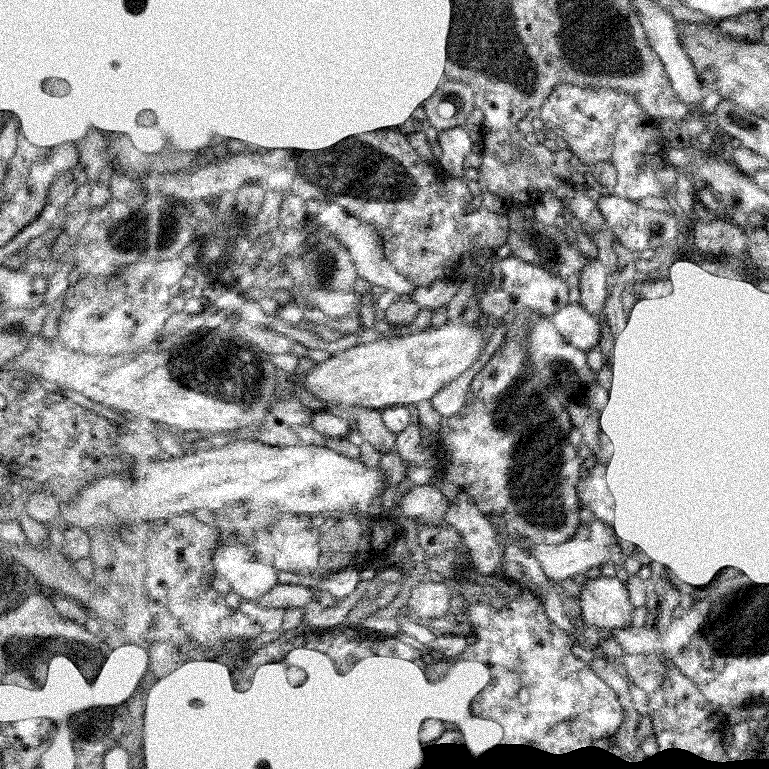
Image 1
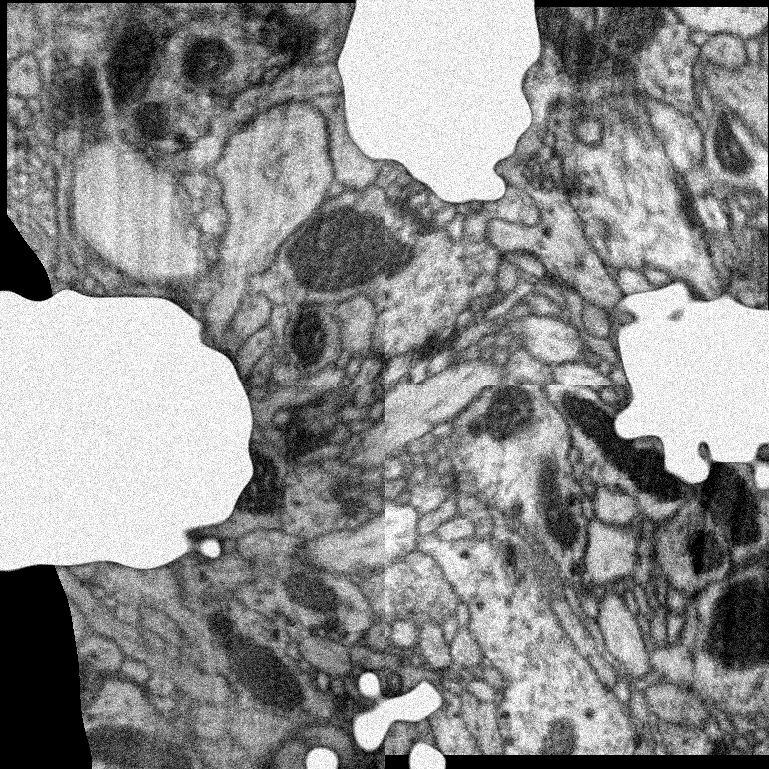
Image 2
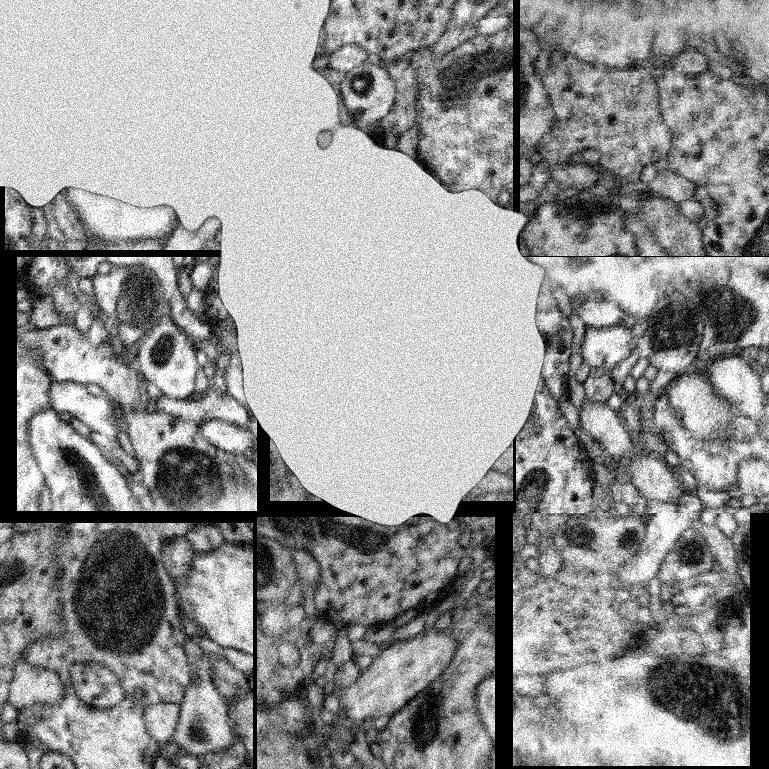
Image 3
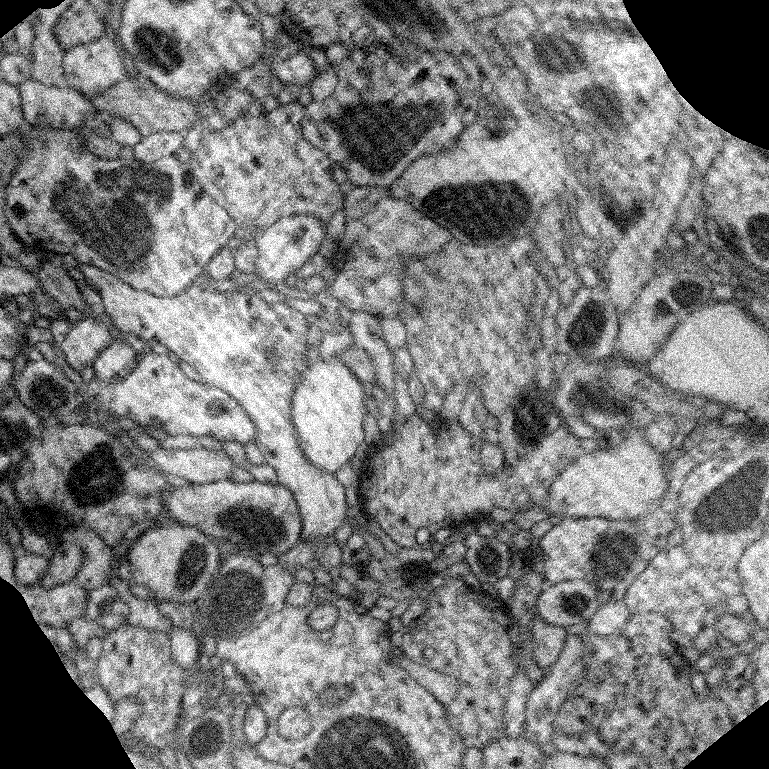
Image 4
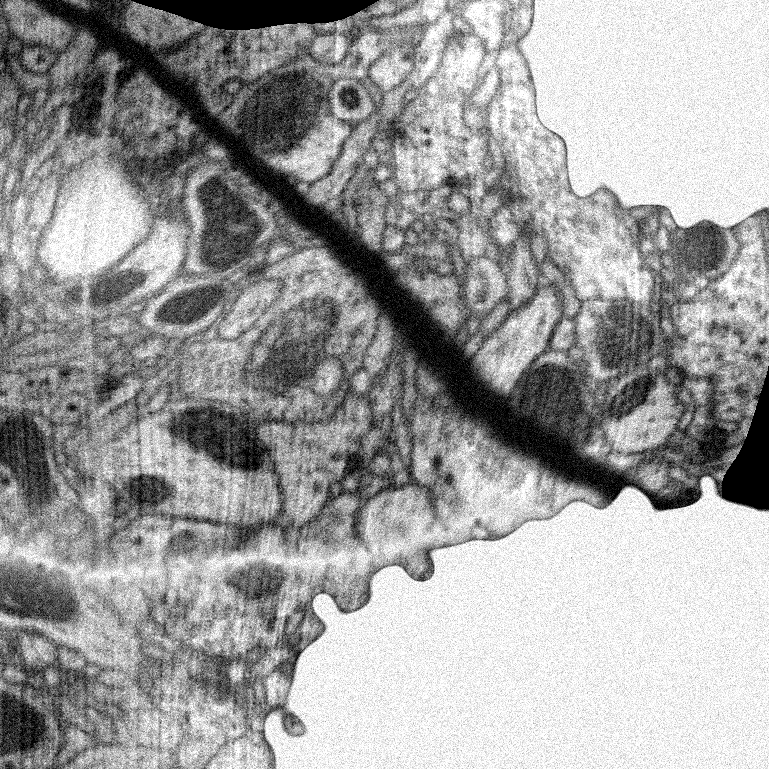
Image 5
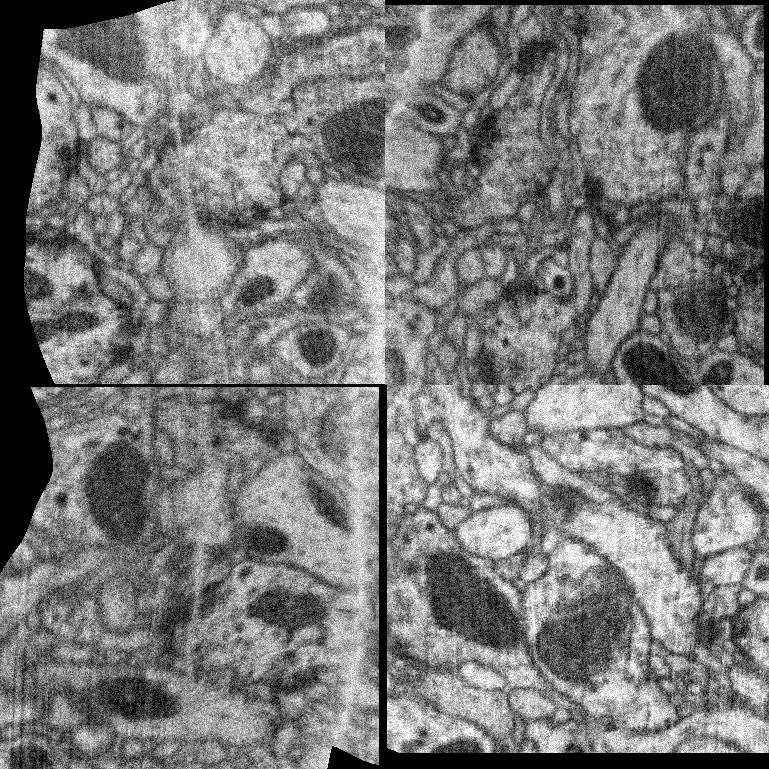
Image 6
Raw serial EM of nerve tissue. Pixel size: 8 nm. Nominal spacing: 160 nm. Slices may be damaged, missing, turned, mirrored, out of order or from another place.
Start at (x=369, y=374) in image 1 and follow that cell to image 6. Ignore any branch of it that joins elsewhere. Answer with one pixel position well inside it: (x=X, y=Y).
(x=591, y=394)

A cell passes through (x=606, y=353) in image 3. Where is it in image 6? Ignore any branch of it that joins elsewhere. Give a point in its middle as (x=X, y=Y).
(x=730, y=567)

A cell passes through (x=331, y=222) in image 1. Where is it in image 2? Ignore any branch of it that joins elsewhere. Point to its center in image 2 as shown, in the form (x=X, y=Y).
(x=360, y=324)

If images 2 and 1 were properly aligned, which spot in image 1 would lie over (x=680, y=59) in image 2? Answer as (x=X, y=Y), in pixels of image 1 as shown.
(x=692, y=41)

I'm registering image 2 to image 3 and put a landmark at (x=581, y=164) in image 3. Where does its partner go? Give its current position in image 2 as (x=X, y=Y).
(x=385, y=643)

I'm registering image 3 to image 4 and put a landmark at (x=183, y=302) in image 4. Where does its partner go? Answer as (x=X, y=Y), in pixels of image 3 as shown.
(x=761, y=65)

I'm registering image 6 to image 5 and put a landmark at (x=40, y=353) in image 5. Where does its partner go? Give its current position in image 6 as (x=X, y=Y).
(x=172, y=374)

